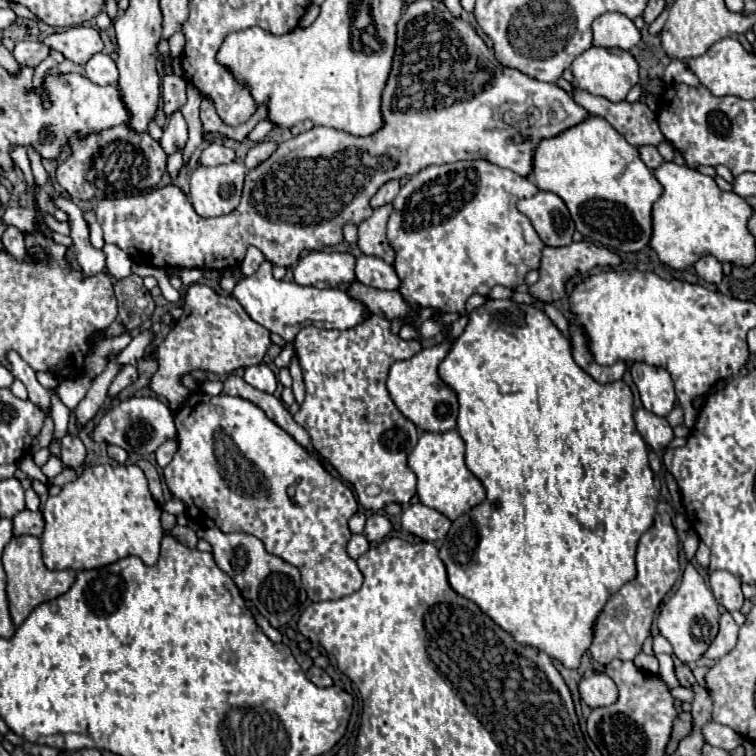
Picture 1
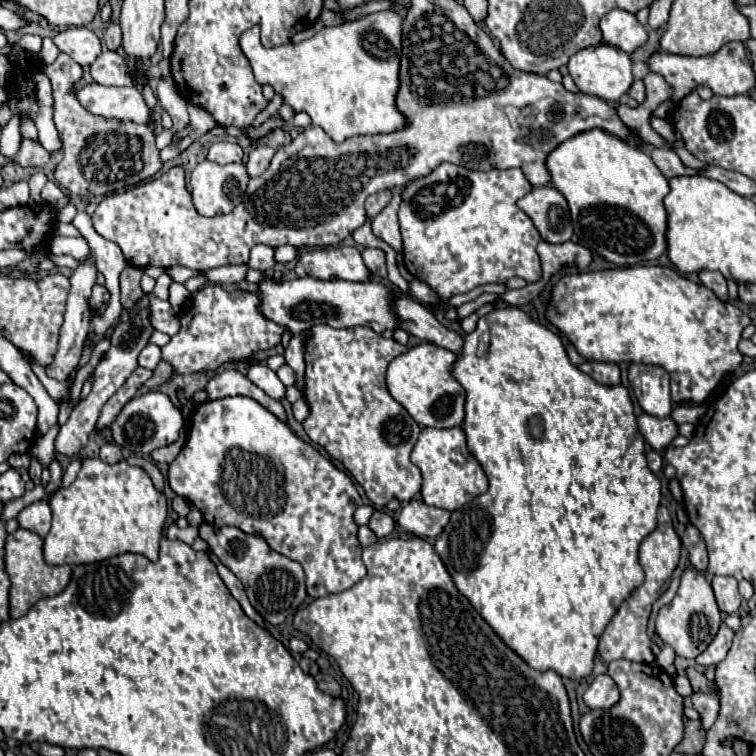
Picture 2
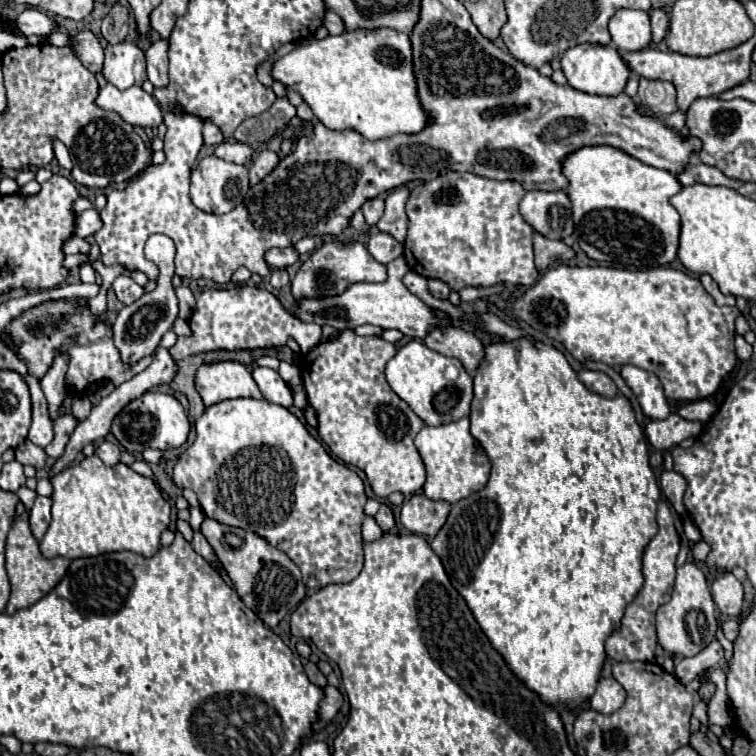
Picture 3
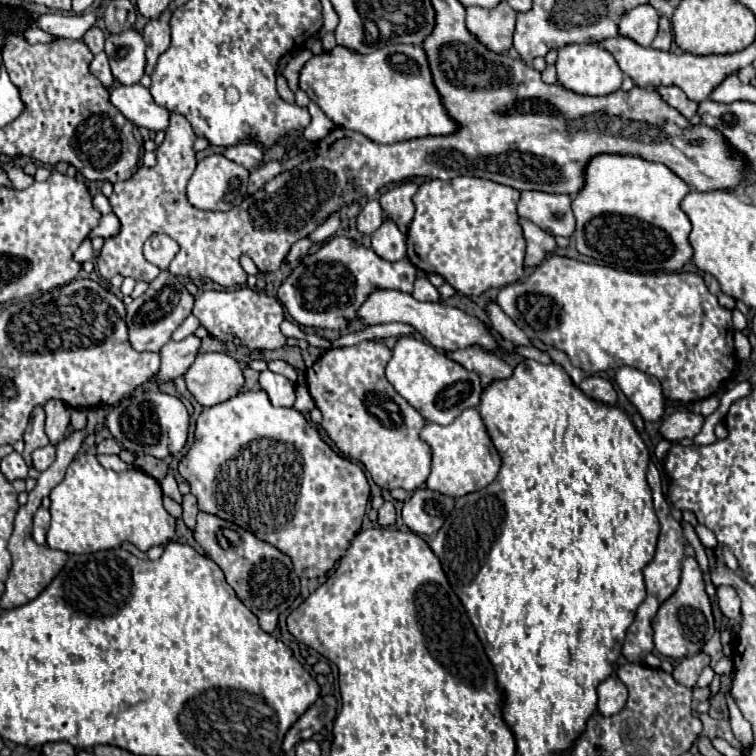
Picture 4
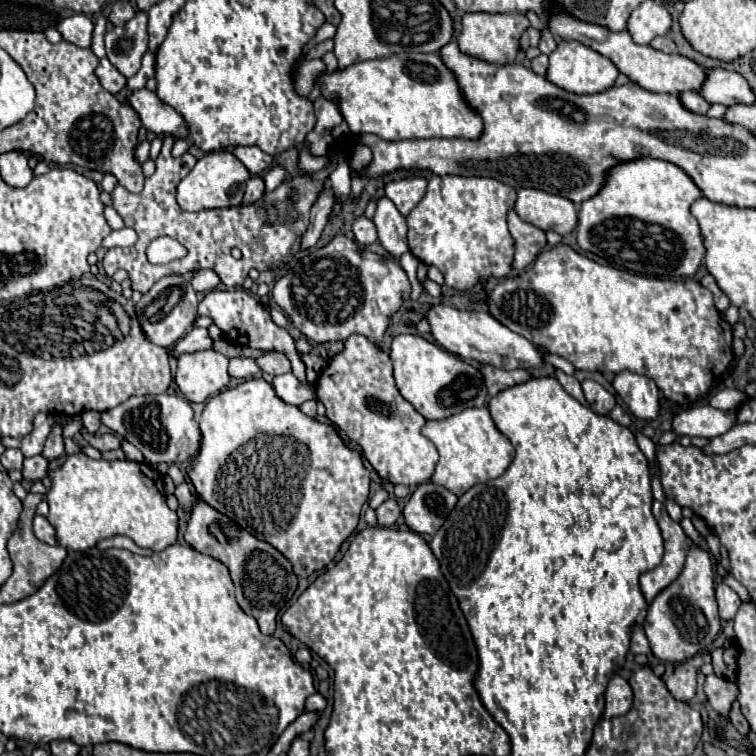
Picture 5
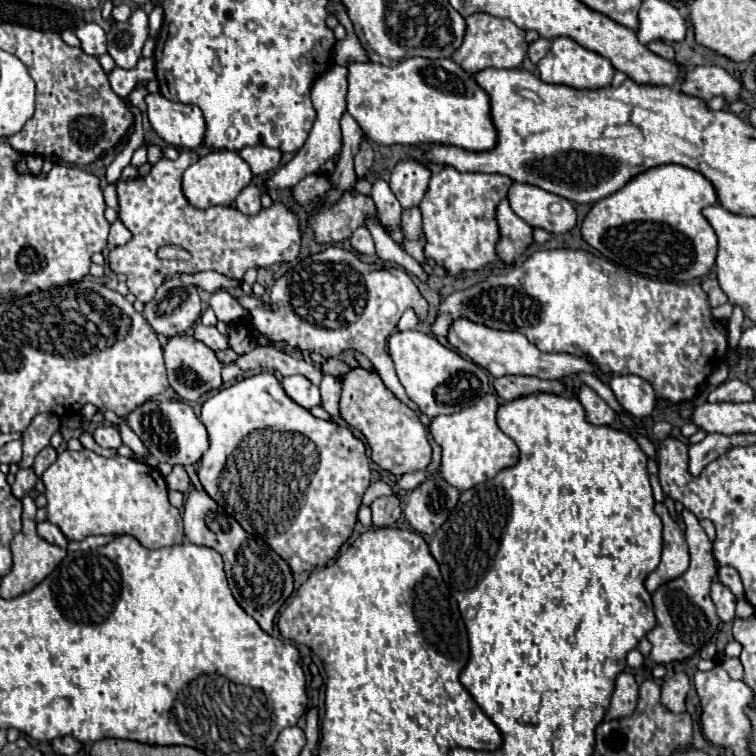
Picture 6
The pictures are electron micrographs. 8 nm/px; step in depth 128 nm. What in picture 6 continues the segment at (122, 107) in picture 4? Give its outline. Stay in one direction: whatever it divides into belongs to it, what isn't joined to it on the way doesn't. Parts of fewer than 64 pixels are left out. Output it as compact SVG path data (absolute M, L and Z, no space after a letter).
M148 94L148 120L154 132L176 148L196 148L204 140L204 118L198 106L176 104L162 94Z

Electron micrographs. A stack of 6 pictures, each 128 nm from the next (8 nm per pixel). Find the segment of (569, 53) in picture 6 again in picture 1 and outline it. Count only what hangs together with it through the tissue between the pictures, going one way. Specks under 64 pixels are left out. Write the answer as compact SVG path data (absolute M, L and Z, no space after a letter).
M588 48L586 52L582 52L574 62L572 62L572 74L574 74L574 84L580 90L586 90L594 96L602 96L610 102L622 102L626 98L626 94L630 92L632 86L638 84L640 74L638 74L638 62L634 60L634 56L626 50L618 50L618 48Z

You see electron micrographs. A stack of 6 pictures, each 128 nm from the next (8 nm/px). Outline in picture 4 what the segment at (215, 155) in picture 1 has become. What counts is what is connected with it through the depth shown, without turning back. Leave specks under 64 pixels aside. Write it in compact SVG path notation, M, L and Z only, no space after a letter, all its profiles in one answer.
M240 142L240 144L228 146L228 148L224 148L222 154L228 160L232 160L232 162L236 162L236 164L248 168L248 170L256 168L262 162L262 158L264 158L262 150L256 144L252 144L252 142Z

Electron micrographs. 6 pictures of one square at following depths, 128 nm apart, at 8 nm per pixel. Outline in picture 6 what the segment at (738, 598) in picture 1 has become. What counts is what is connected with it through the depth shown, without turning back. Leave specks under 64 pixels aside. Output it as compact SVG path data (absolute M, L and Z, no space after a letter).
M720 582L712 584L712 602L718 608L718 616L722 622L732 622L736 610L736 596Z

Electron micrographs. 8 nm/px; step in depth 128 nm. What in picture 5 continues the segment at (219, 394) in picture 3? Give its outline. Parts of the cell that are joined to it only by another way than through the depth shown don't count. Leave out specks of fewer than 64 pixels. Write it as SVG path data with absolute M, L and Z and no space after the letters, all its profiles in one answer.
M214 350L182 354L178 358L176 384L190 402L206 402L230 382L228 358Z

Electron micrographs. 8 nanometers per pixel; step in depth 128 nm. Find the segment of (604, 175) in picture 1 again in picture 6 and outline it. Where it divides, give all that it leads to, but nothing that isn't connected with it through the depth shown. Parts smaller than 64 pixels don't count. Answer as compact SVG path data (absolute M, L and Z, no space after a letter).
M678 164L654 166L632 176L618 192L598 200L582 222L582 238L616 266L656 280L690 282L706 276L714 266L718 240L712 226L702 216L702 208L710 204L716 204L716 190L700 172Z

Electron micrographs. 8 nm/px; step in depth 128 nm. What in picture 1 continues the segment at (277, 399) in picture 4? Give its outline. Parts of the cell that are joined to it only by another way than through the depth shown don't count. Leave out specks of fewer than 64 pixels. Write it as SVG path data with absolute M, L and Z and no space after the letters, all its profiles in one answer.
M266 364L248 366L244 370L244 380L250 386L254 386L254 388L258 388L262 392L268 392L268 394L274 394L274 390L276 390L276 376Z

